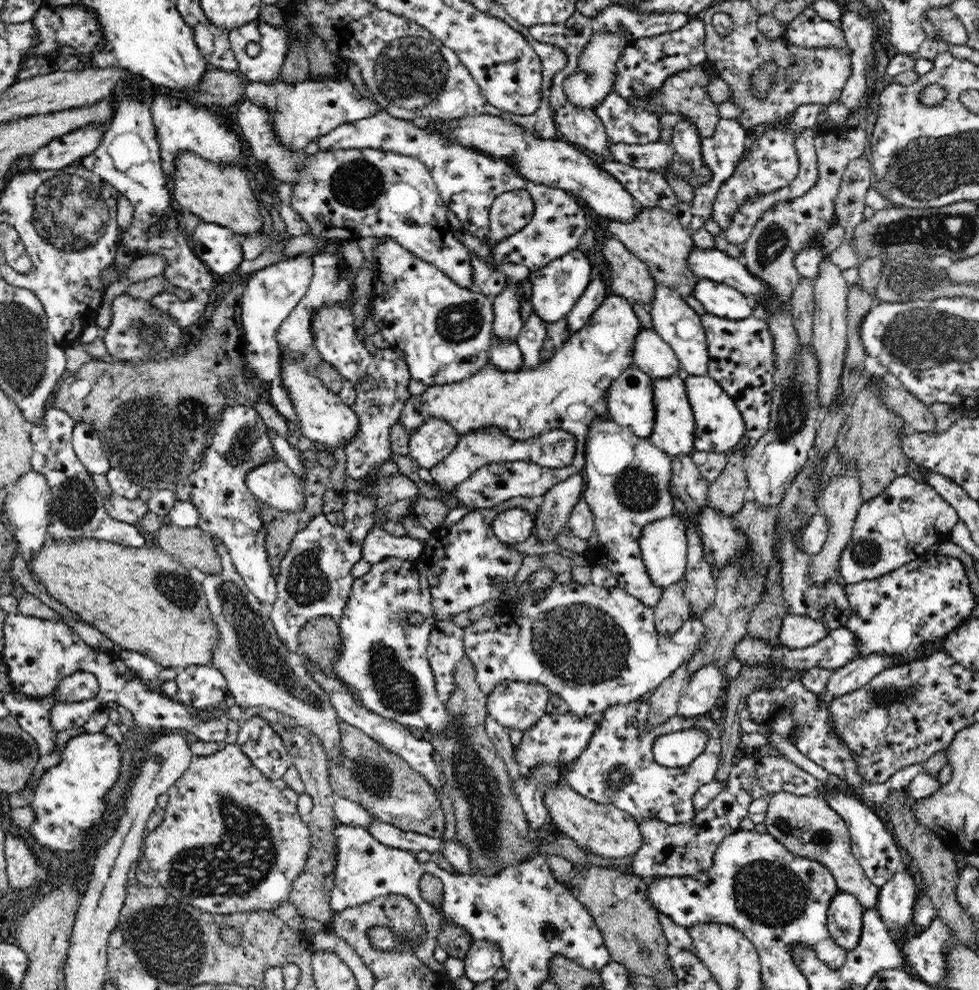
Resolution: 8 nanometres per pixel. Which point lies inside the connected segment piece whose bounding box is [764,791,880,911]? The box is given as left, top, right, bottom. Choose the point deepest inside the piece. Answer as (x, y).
(806, 825)

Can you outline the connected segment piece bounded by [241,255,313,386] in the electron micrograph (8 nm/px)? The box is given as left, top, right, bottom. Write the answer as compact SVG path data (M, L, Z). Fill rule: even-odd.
M296 255L278 257L276 262L252 273L247 281L241 301L241 316L246 343L247 364L260 379L261 384L270 384L280 374L280 351L276 342L276 332L280 324L288 318L296 304L304 298L313 277L313 257Z

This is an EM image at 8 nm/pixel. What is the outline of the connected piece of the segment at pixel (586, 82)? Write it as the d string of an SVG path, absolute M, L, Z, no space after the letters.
M596 31L592 35L580 53L576 72L567 76L562 84L564 95L570 104L594 111L594 108L614 91L616 64L628 42L624 35L610 31Z

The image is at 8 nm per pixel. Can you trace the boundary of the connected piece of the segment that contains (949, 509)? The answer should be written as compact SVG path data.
M904 475L894 480L880 492L878 496L866 500L860 506L852 530L850 542L842 550L839 561L839 575L842 575L847 583L856 583L864 579L875 579L893 572L898 568L923 558L930 546L949 537L949 532L958 524L957 510L944 500L932 485L926 482L918 482L914 478Z

